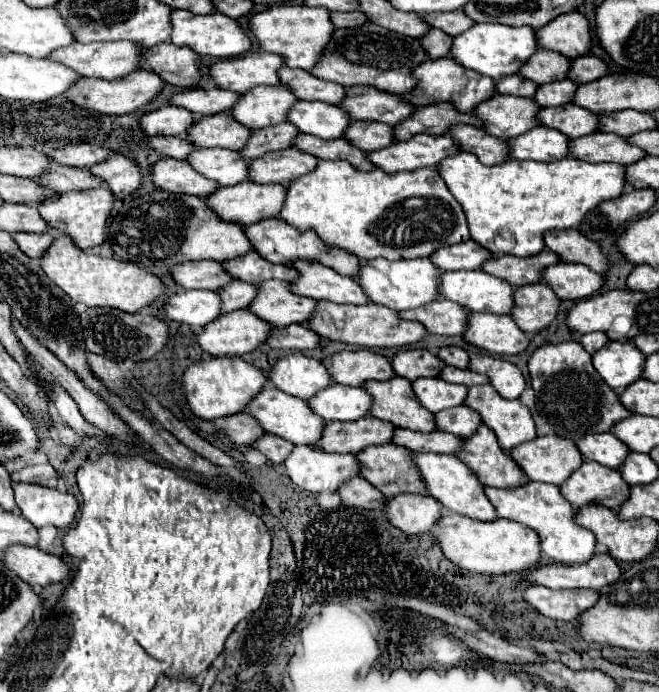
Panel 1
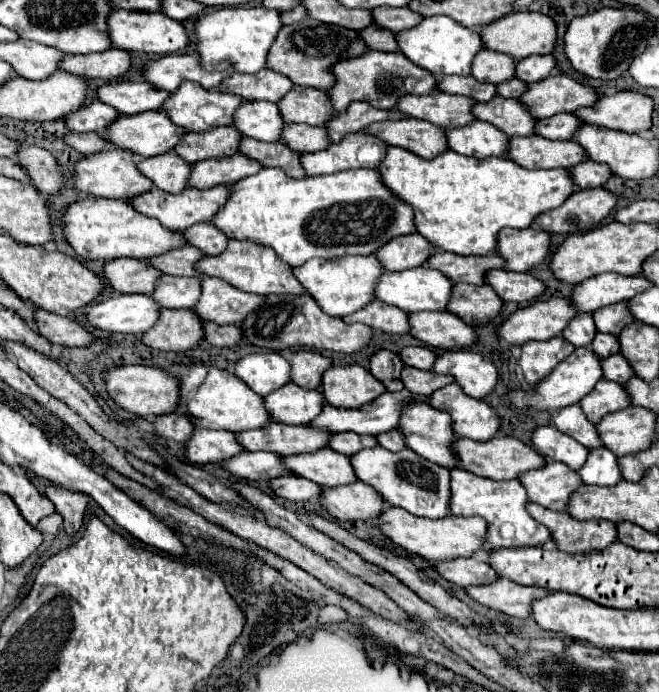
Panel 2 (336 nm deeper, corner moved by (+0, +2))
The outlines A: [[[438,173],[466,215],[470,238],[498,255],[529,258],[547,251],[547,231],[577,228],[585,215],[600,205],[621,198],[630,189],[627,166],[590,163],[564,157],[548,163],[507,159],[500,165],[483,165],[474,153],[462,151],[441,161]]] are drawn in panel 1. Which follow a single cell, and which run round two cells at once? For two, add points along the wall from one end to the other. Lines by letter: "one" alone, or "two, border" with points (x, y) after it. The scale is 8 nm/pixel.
A: one

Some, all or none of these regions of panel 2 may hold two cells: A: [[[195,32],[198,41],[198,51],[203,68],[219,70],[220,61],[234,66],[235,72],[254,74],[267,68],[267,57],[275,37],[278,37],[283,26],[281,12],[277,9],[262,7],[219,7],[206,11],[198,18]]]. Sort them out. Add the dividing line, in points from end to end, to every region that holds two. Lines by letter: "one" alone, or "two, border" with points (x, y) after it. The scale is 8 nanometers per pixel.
A: one

